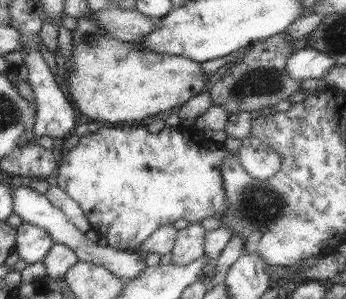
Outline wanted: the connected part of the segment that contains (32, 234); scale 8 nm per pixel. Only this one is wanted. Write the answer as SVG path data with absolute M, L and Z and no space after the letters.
M20 223L17 226L19 235L16 236L16 252L18 258L27 264L41 262L53 246L50 235L36 225Z

